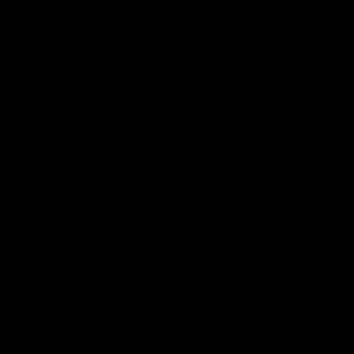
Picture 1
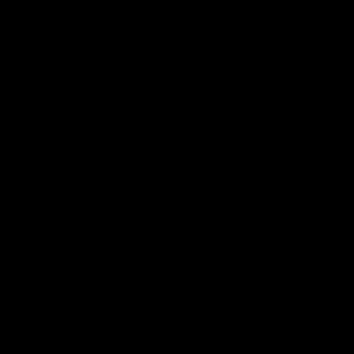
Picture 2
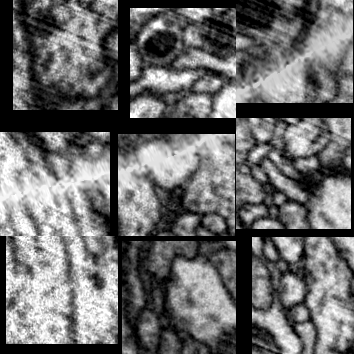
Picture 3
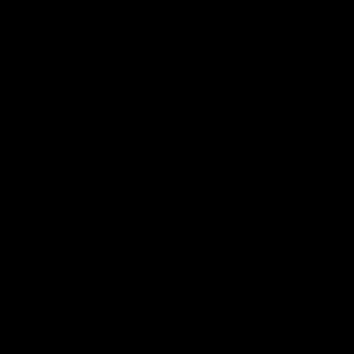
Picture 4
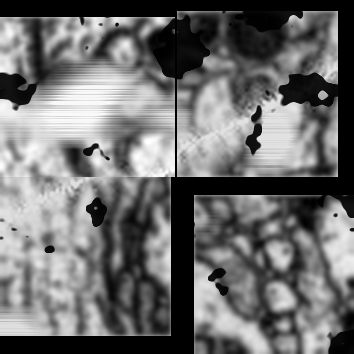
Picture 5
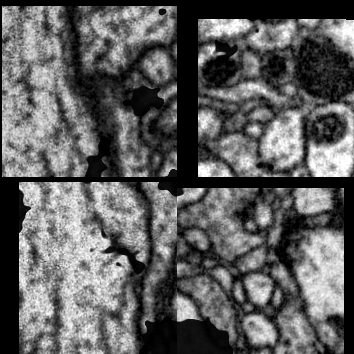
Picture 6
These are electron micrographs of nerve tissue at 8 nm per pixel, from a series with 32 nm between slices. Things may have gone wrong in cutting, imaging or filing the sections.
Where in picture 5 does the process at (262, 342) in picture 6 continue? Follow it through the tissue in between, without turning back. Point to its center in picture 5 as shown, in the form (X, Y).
(281, 298)

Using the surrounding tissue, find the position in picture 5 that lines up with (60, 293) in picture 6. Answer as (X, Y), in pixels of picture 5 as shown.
(28, 231)

